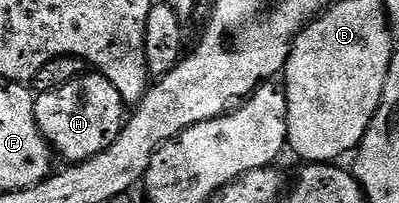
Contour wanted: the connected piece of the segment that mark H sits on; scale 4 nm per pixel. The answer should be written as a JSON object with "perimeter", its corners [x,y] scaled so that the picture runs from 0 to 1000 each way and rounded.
{"perimeter":[[[213,360],[198,369],[175,419],[155,419],[155,438],[105,448],[90,468],[90,591],[95,635],[110,690],[130,724],[143,768],[150,764],[173,808],[206,803],[213,783],[256,754],[276,714],[286,714],[316,601],[316,512],[276,419],[258,360]]]}

